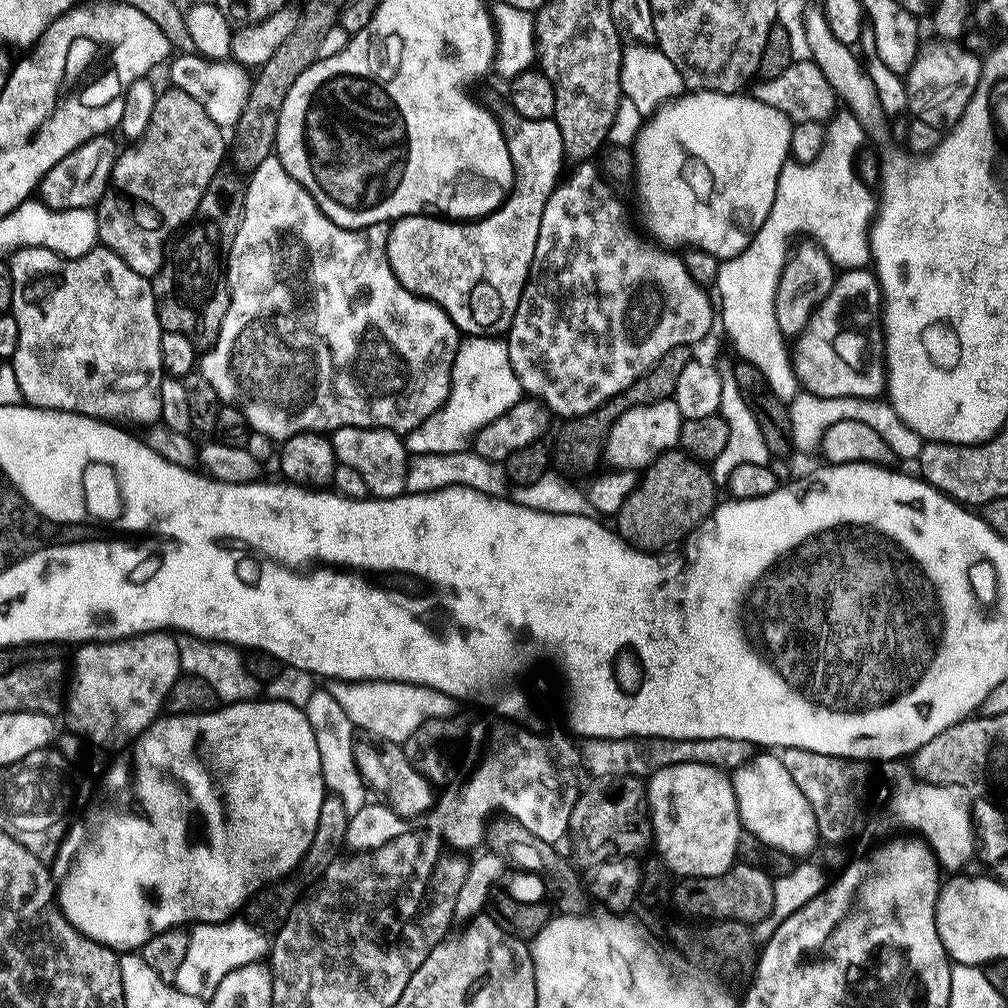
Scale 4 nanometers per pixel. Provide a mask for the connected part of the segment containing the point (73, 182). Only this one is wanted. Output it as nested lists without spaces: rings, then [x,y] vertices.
[[[111,135],[94,136],[78,146],[66,158],[62,158],[40,179],[39,203],[53,212],[75,212],[77,208],[91,209],[104,197],[104,191],[112,179],[112,168],[116,165],[118,147]]]

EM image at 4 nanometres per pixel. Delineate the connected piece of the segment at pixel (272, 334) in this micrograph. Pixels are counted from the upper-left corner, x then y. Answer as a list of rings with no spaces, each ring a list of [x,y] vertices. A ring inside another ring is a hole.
[[[275,154],[268,156],[260,166],[253,170],[247,182],[249,184],[246,184],[244,188],[244,216],[240,219],[240,225],[232,243],[232,251],[228,253],[226,261],[226,271],[228,274],[228,309],[226,310],[226,318],[222,318],[222,326],[220,327],[216,344],[199,357],[199,372],[204,375],[206,382],[210,382],[210,386],[214,386],[214,390],[218,390],[218,398],[221,405],[238,405],[246,418],[249,429],[258,434],[266,434],[274,442],[286,441],[294,434],[302,434],[303,432],[331,434],[337,428],[344,428],[345,426],[358,426],[360,428],[358,394],[356,394],[354,386],[346,386],[342,382],[332,384],[332,376],[334,377],[332,363],[336,358],[348,358],[346,350],[352,350],[354,334],[368,332],[368,336],[366,336],[368,344],[384,344],[382,346],[384,352],[386,352],[384,360],[398,360],[398,362],[378,362],[378,366],[374,370],[366,370],[364,374],[358,376],[358,380],[372,380],[366,374],[382,374],[380,370],[382,370],[384,364],[388,364],[388,368],[392,372],[396,368],[398,370],[398,386],[400,386],[398,398],[400,400],[398,400],[398,404],[382,404],[382,410],[378,408],[376,416],[380,420],[380,428],[382,430],[390,430],[397,434],[412,432],[423,420],[430,418],[430,414],[437,412],[446,402],[448,391],[452,385],[454,358],[462,343],[460,329],[456,327],[456,324],[437,304],[433,304],[431,300],[425,300],[423,296],[416,296],[410,290],[406,290],[402,286],[402,282],[398,282],[398,278],[388,261],[388,224],[372,224],[369,228],[343,228],[334,222],[330,222],[330,218],[326,218],[326,214],[322,214],[322,210],[314,202],[314,198],[310,198],[310,194],[306,189],[298,182],[294,182],[294,178],[290,178],[286,174],[286,170]],[[318,324],[330,326],[330,346],[318,342]]]

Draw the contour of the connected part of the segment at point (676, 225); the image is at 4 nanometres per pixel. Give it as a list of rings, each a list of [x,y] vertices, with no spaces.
[[[689,91],[681,94],[675,100],[669,100],[661,108],[656,109],[651,116],[647,117],[640,125],[640,132],[636,135],[634,145],[634,159],[636,170],[634,173],[634,185],[636,192],[640,195],[640,200],[644,203],[644,212],[648,215],[648,228],[652,231],[652,236],[657,240],[657,245],[668,250],[680,250],[689,244],[692,248],[701,248],[704,252],[709,252],[712,256],[727,258],[738,256],[746,250],[746,246],[752,241],[762,222],[770,214],[770,206],[776,197],[776,187],[780,172],[784,165],[789,163],[792,150],[792,129],[794,127],[788,115],[782,110],[774,110],[766,106],[762,101],[757,100],[755,95],[733,94],[731,92],[697,92]]]

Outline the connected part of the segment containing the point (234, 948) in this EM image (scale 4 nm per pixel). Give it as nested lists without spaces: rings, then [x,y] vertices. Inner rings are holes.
[[[232,918],[218,924],[197,923],[189,931],[190,946],[186,946],[186,959],[178,966],[175,985],[186,994],[207,1002],[218,990],[218,982],[230,974],[230,970],[238,970],[247,964],[253,964],[260,956],[269,951],[269,937],[264,937],[252,924],[247,924],[241,918]]]

